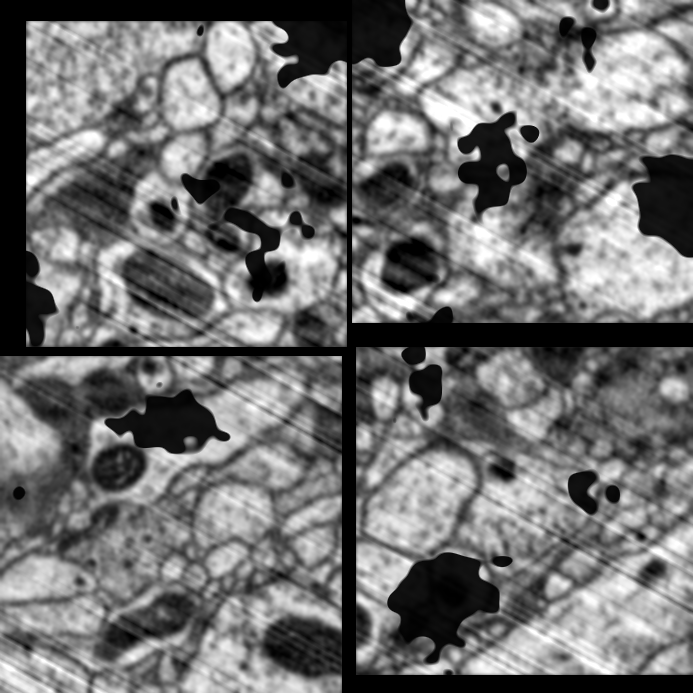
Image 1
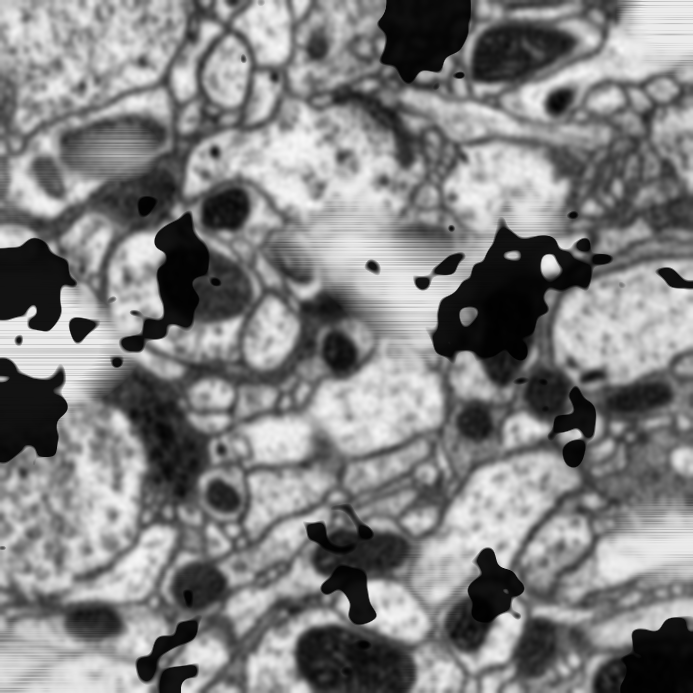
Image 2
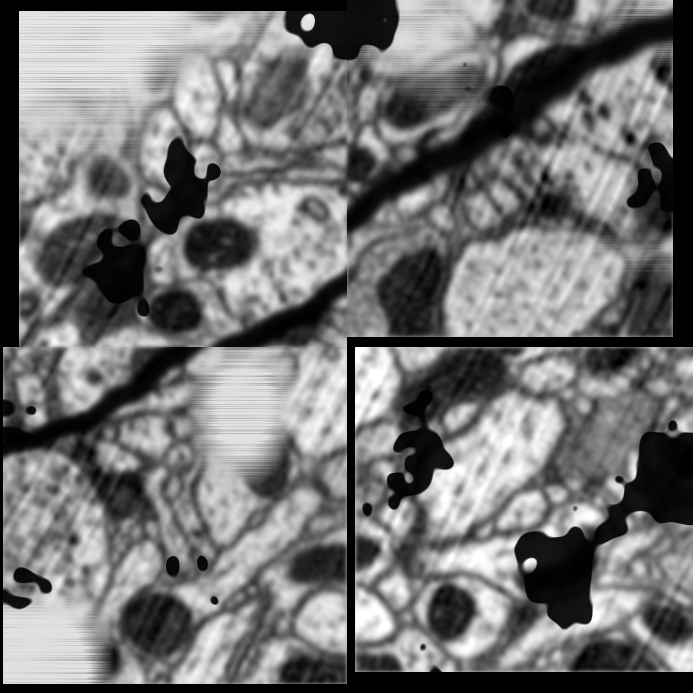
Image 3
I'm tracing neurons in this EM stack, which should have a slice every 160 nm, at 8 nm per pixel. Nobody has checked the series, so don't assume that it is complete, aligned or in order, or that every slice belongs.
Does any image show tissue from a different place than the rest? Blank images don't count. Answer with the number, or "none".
none

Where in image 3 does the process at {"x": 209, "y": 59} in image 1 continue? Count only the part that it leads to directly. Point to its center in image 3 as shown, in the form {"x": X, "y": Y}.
{"x": 198, "y": 98}

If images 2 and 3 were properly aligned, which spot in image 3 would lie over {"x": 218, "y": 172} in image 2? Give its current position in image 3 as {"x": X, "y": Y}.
{"x": 167, "y": 267}

